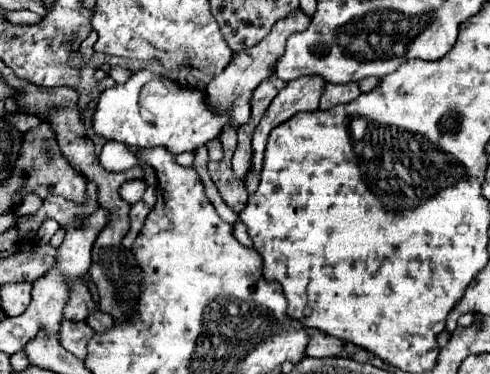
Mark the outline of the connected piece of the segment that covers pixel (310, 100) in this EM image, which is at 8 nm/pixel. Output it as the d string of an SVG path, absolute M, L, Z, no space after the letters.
M302 76L302 78L296 78L292 82L286 84L284 90L280 90L280 94L272 100L272 104L268 106L266 114L262 116L260 124L256 126L256 132L254 132L254 138L252 138L252 166L250 166L250 172L244 176L244 188L248 194L254 194L256 192L256 186L260 182L260 170L262 170L262 156L264 156L264 146L266 146L266 140L268 140L268 134L272 128L280 126L282 122L290 120L296 112L312 112L312 110L318 110L318 102L320 102L320 96L322 96L322 90L324 90L326 82L322 78L316 78L316 76Z

